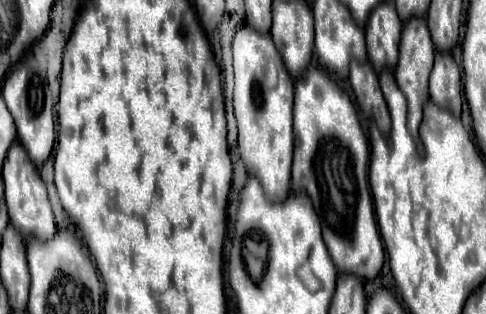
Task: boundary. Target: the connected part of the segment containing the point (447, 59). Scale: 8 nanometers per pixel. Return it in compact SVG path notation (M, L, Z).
M436 53L434 69L430 73L430 99L444 109L454 111L460 117L462 109L462 85L460 69L450 53Z

